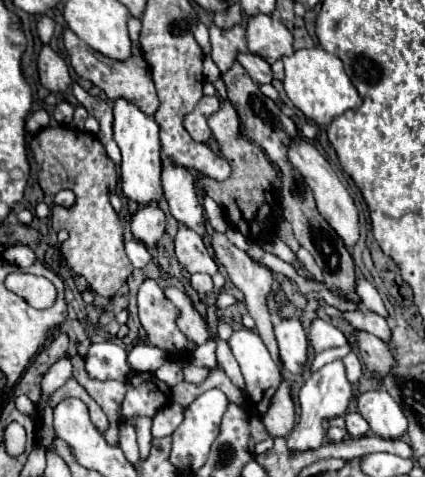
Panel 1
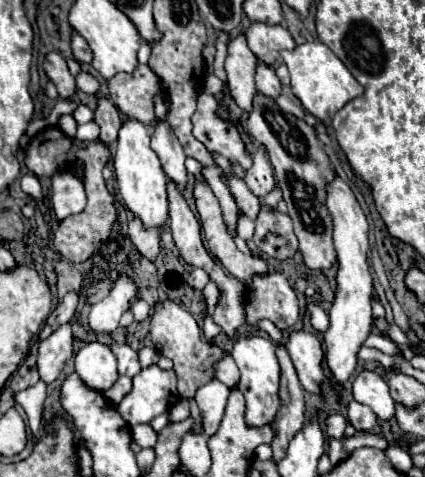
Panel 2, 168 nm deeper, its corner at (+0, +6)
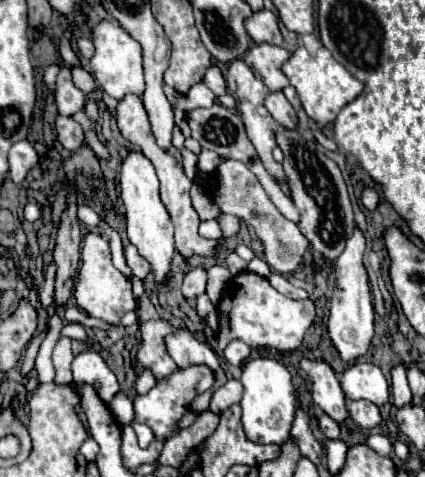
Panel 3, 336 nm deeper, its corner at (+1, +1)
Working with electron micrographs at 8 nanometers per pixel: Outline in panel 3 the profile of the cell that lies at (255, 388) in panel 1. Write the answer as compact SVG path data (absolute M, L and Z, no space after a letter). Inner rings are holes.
M258 357L258 359L248 361L242 367L240 381L244 385L240 407L242 407L242 425L246 431L246 437L262 445L286 443L290 437L294 413L296 413L296 397L294 397L294 385L292 385L290 371L276 359Z

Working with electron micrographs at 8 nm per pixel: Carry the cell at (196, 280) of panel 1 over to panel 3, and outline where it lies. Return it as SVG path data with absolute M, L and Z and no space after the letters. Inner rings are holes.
M196 267L190 273L186 273L182 283L182 295L186 299L196 299L198 295L204 293L204 289L206 289L206 271L202 267Z

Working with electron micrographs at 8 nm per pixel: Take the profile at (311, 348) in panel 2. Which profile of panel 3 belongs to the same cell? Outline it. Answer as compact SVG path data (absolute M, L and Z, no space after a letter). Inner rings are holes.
M302 361L302 371L312 383L312 399L316 407L320 407L326 415L330 415L336 423L344 423L348 417L348 409L344 403L344 391L338 383L338 377L324 361Z

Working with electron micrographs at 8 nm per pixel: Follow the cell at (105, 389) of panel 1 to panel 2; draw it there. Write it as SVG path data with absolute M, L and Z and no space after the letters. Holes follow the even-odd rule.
M119 376L117 382L115 382L109 390L103 390L101 394L103 394L111 404L117 406L117 404L123 400L123 396L129 392L129 388L131 388L131 378L129 378L129 376Z

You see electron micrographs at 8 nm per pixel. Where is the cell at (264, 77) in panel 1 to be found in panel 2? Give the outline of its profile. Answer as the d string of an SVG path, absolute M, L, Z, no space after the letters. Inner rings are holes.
M257 64L255 84L257 84L259 92L263 92L265 96L271 96L271 98L275 98L281 92L281 82L275 76L275 70L271 66L267 66L267 64Z

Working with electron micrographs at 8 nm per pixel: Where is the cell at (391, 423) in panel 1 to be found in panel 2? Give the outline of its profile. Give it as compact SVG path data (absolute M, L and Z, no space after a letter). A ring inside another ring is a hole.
M361 372L353 382L353 396L357 402L369 406L379 420L387 422L395 418L395 402L389 386L377 372Z

